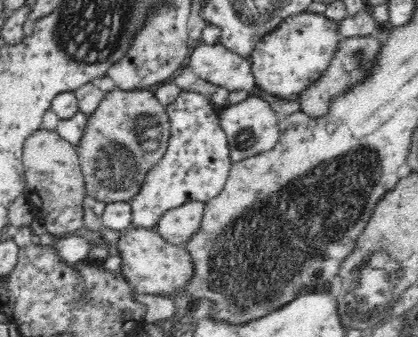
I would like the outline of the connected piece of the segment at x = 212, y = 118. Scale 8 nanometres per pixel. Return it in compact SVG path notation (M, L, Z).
M182 90L165 109L171 130L167 150L147 172L140 192L129 201L131 223L140 228L155 229L160 216L188 201L206 202L219 196L234 163L218 109L203 94Z

